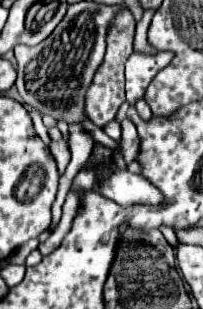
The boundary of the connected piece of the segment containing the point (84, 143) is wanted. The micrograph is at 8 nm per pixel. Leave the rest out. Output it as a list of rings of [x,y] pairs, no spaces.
[[[78,124],[69,125],[69,147],[71,160],[66,171],[59,179],[58,193],[52,206],[52,222],[50,225],[51,233],[56,228],[62,216],[62,206],[70,190],[73,179],[78,171],[87,162],[92,153],[94,140],[91,136],[86,136],[84,129]]]

